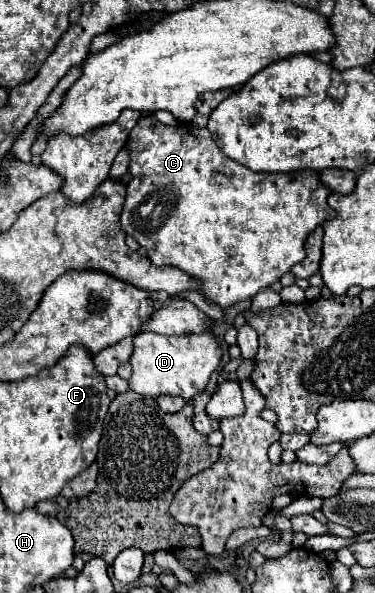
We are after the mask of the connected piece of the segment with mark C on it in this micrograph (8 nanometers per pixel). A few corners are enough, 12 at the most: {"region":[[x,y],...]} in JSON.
{"region":[[139,118],[121,212],[219,308],[305,258],[319,172]]}

